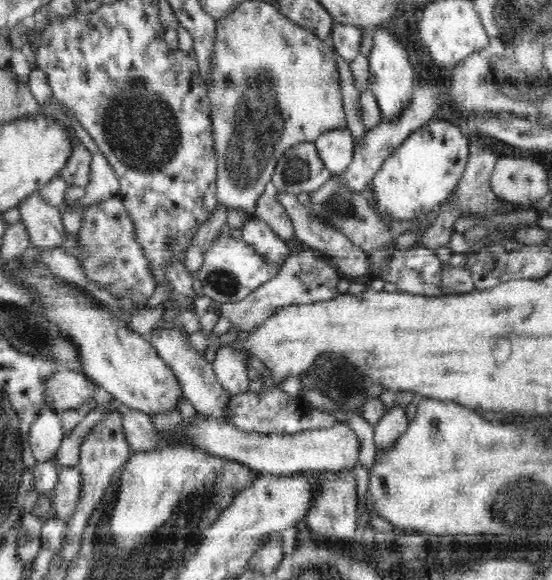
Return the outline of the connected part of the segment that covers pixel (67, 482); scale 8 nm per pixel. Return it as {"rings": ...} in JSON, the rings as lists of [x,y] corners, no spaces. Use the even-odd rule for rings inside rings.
{"rings":[[[63,467],[58,472],[58,482],[51,493],[56,516],[68,521],[75,514],[75,506],[82,496],[82,478],[79,467]]]}

